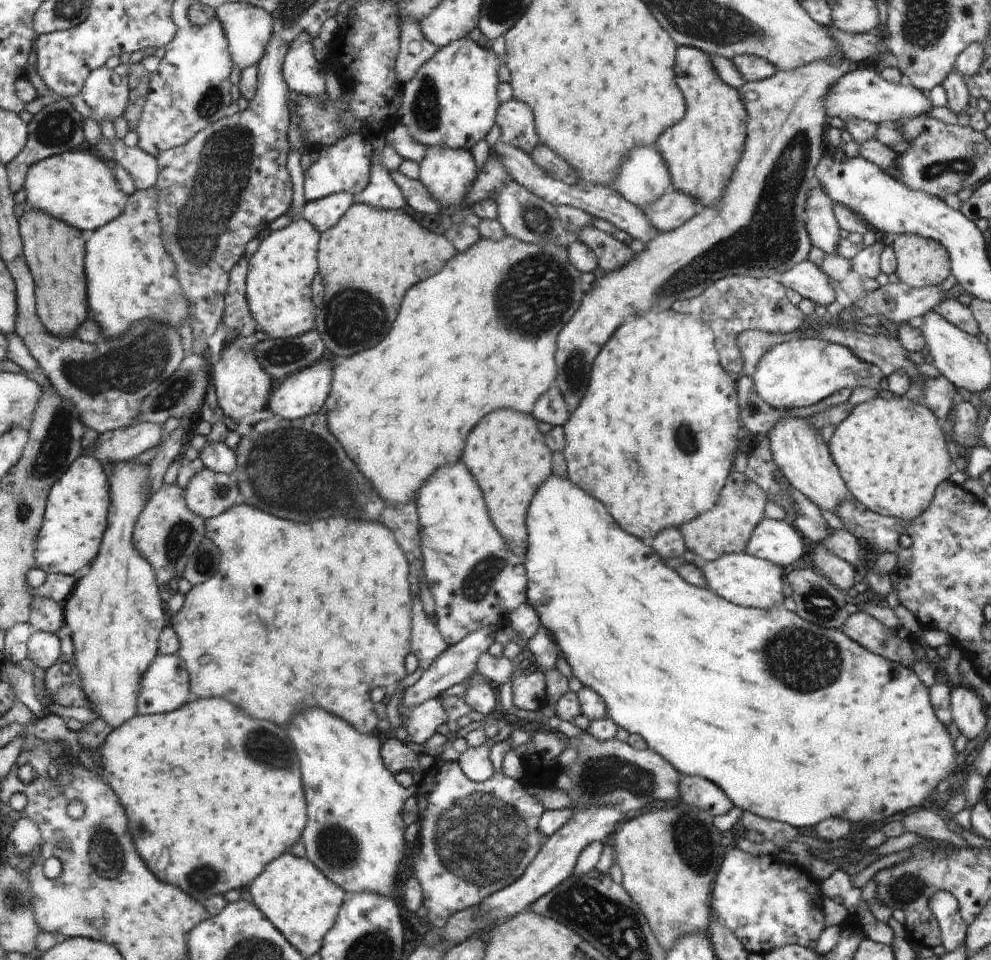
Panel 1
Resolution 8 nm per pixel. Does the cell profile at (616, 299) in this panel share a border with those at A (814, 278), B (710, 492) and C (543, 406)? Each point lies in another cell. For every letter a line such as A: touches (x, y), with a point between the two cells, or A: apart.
A: touches (791, 268)
B: touches (606, 342)
C: touches (562, 396)

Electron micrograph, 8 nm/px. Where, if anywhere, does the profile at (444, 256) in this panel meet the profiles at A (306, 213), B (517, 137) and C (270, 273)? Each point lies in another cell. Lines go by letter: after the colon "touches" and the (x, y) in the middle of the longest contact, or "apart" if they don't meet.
A: touches (339, 218)
B: apart
C: touches (316, 319)

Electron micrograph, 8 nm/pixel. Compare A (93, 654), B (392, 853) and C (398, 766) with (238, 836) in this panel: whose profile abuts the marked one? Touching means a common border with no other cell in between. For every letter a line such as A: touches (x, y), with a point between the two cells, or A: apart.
A: touches (125, 722)
B: touches (298, 760)
C: apart

